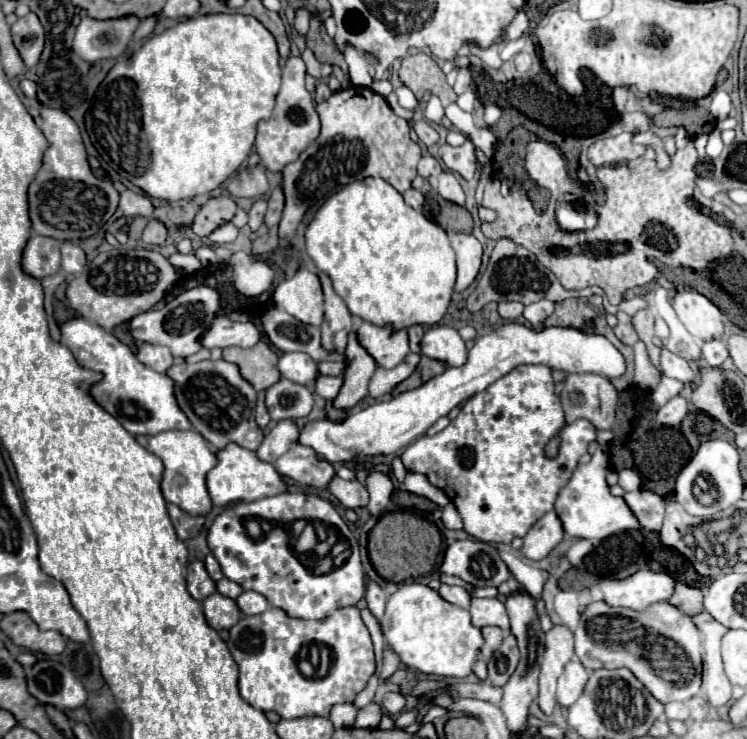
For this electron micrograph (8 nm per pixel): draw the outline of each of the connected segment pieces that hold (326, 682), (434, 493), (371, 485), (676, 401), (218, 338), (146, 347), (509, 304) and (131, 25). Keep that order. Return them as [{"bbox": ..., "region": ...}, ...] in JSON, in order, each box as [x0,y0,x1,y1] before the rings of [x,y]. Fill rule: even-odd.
[{"bbox":[228,607,376,719],"region":[[[270,607],[268,611],[252,617],[242,617],[232,629],[230,629],[230,639],[228,639],[228,649],[234,657],[234,661],[240,667],[240,695],[256,709],[260,711],[274,711],[282,719],[296,719],[296,717],[308,717],[308,715],[318,715],[318,717],[328,717],[330,709],[338,703],[352,703],[354,697],[366,687],[368,679],[376,671],[376,657],[374,657],[374,647],[370,633],[360,619],[358,607],[340,607],[336,613],[332,613],[328,619],[322,621],[306,621],[306,619],[294,619],[288,617],[282,609]],[[312,645],[326,645],[330,659],[328,665],[324,667],[324,673],[316,673],[316,669],[304,673],[302,669],[302,649],[308,649]]]},{"bbox":[404,473,448,507],"region":[[[408,473],[404,479],[404,489],[410,493],[416,493],[416,495],[422,495],[422,497],[426,495],[428,499],[436,501],[440,507],[444,507],[448,503],[448,497],[440,489],[436,489],[428,481],[428,477],[424,477],[422,473]]]},{"bbox":[366,471,394,517],"region":[[[372,471],[366,475],[366,489],[370,493],[370,503],[368,503],[368,511],[372,517],[380,517],[386,511],[392,511],[392,491],[394,491],[394,483],[390,479],[388,473],[380,473],[380,471]]]},{"bbox":[656,395,688,427],"region":[[[678,395],[656,411],[656,421],[666,427],[680,427],[680,421],[686,417],[686,413],[688,413],[688,401],[682,395]]]},{"bbox":[202,317,262,347],"region":[[[216,317],[210,329],[202,337],[202,347],[252,347],[262,339],[262,333],[254,323],[236,323],[228,317]]]},{"bbox":[138,343,174,373],"region":[[[142,343],[140,347],[138,347],[138,359],[146,365],[146,367],[150,367],[150,369],[154,369],[154,371],[158,371],[158,373],[166,373],[168,369],[170,369],[170,365],[174,363],[174,357],[172,357],[172,353],[170,353],[170,349],[168,347],[162,347],[162,345],[150,345],[150,343]]]},{"bbox":[498,301,524,319],"region":[[[502,301],[498,305],[498,313],[504,317],[504,319],[516,319],[520,317],[524,311],[524,305],[520,305],[518,301]]]},{"bbox":[72,15,140,61],"region":[[[134,15],[110,21],[84,17],[76,29],[72,51],[84,61],[118,59],[130,43],[138,23],[140,21]]]}]

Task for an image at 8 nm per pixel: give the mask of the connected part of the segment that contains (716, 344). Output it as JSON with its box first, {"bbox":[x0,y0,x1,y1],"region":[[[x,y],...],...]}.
{"bbox":[702,339,728,367],"region":[[[724,339],[706,341],[706,343],[702,345],[702,355],[704,355],[704,359],[706,359],[708,365],[712,365],[712,367],[722,367],[724,359],[728,357],[728,349],[726,349]]]}

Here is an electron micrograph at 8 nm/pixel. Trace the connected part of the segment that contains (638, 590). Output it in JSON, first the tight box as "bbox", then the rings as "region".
{"bbox":[600,569,676,611],"region":[[[640,569],[626,579],[604,579],[600,587],[608,605],[640,611],[652,603],[668,601],[674,593],[676,579],[666,573]]]}

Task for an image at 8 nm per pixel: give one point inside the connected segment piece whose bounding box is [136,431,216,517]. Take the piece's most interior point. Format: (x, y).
(186, 456)

